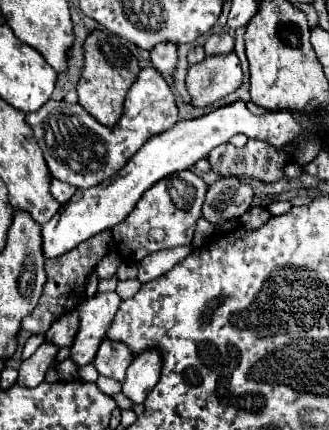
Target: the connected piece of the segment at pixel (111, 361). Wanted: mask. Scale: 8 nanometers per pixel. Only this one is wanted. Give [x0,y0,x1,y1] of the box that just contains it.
[93,338,133,382]

